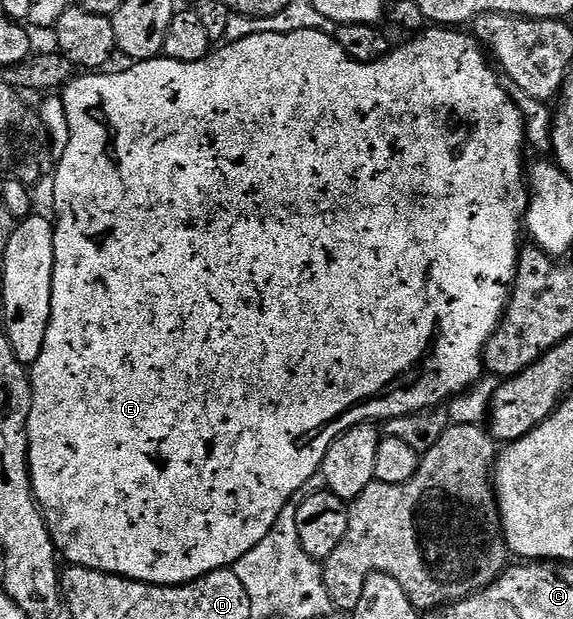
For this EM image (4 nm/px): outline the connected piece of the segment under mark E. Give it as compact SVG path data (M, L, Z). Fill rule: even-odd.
M322 29L260 33L249 35L235 43L227 42L222 45L226 47L219 51L218 48L211 50L200 61L185 63L165 57L144 59L131 62L127 71L114 71L111 75L82 73L65 85L60 96L62 107L66 110L66 127L70 130L70 140L62 151L62 160L54 175L54 211L58 214L58 219L54 223L52 305L50 324L44 345L40 349L40 357L36 357L28 371L33 397L27 437L30 450L30 488L34 490L38 506L42 508L57 554L67 564L96 569L109 575L122 575L125 579L135 579L141 583L159 583L162 587L177 587L179 583L191 583L201 575L233 568L240 557L271 538L270 530L277 525L278 514L285 509L286 502L313 475L317 476L321 472L322 462L332 441L339 439L352 427L366 425L369 419L387 421L437 408L451 397L474 387L482 378L486 343L502 322L506 306L510 303L514 278L518 275L518 238L524 235L522 222L526 218L526 206L530 204L530 192L524 163L522 167L522 150L526 147L526 123L522 120L522 111L514 104L513 97L502 88L503 80L492 66L479 40L473 34L465 35L462 31L465 30L423 30L407 38L410 40L403 47L395 46L375 63L358 63L349 59L337 38L333 34L325 35L325 30Z

